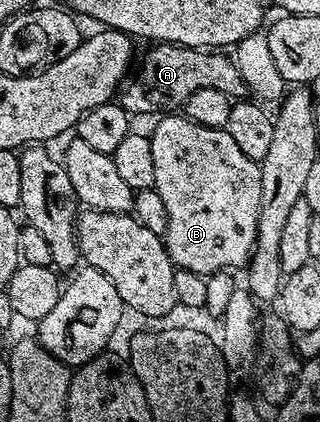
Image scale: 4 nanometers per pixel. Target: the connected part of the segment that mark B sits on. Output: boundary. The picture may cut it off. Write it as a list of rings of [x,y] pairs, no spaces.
[[[166,115],[159,121],[162,122],[155,127],[154,133],[149,134],[152,143],[152,163],[156,167],[153,189],[160,195],[160,199],[164,199],[164,207],[168,211],[168,227],[164,234],[164,240],[172,263],[177,268],[198,273],[204,278],[209,277],[212,273],[238,271],[238,268],[241,270],[243,267],[249,266],[250,254],[254,251],[256,235],[258,234],[258,220],[260,219],[260,175],[262,171],[259,162],[248,159],[248,155],[244,155],[244,151],[240,151],[240,147],[236,147],[232,135],[228,135],[225,129],[213,129],[212,127],[197,125],[194,121],[189,121],[184,115]]]

